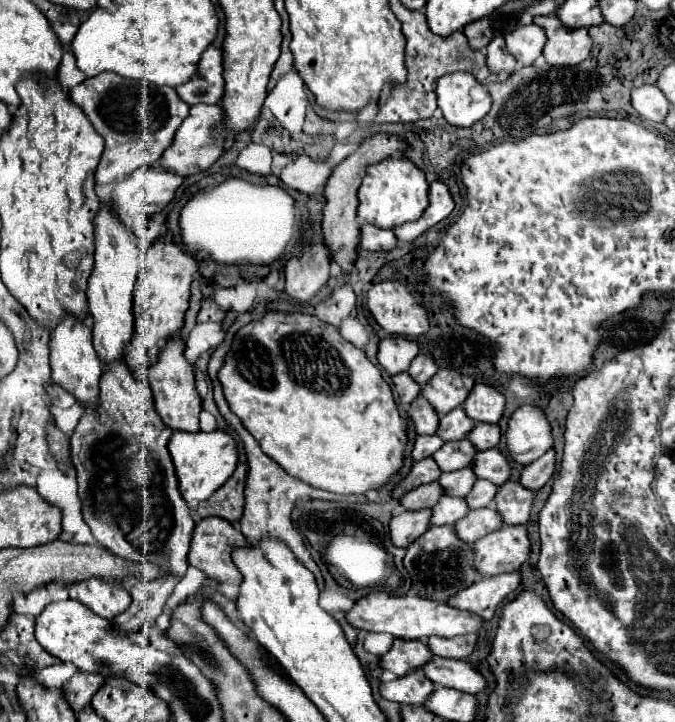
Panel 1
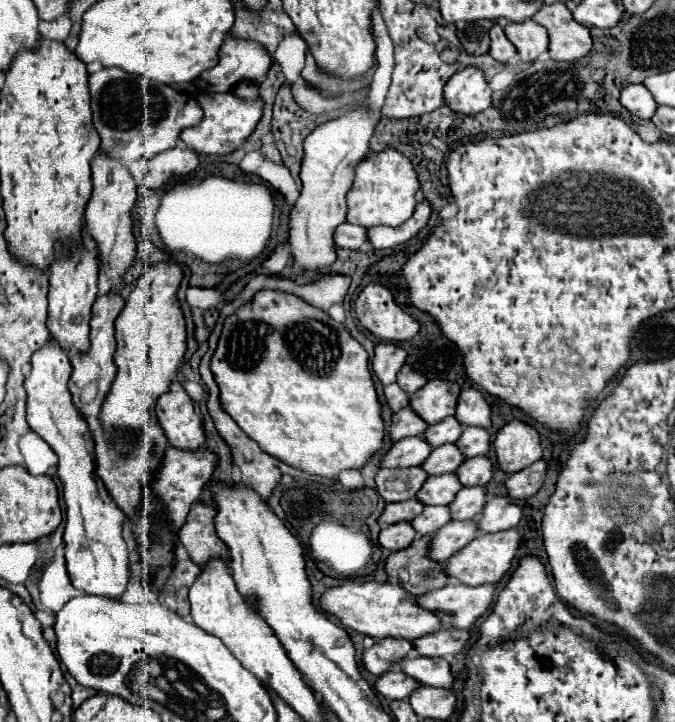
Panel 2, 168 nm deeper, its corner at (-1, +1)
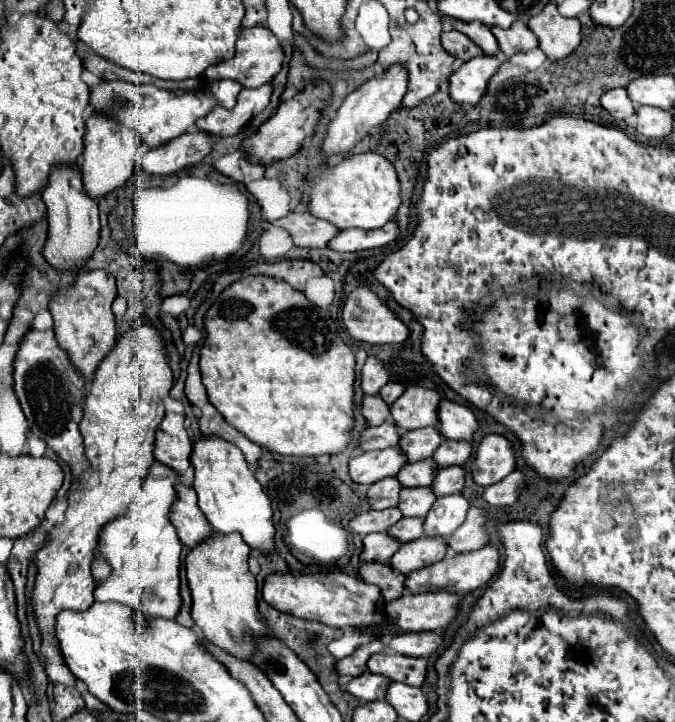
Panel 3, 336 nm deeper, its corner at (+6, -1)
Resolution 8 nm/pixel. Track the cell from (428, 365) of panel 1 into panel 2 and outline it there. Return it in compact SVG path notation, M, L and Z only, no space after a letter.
M404 365L404 367L400 369L400 373L398 373L396 383L398 383L408 395L412 395L412 393L416 393L416 391L426 383L426 377L420 375L418 371L414 371L412 367Z

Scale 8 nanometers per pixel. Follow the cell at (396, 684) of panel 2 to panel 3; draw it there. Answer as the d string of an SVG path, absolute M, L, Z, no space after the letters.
M365 671L347 685L341 685L341 689L349 691L353 697L361 701L377 701L377 699L385 699L389 685L391 681L385 675L373 675L371 671Z

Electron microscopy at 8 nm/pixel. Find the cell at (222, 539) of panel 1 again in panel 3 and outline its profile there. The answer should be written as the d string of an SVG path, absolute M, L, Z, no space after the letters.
M181 485L177 487L177 493L181 495L181 499L173 505L169 519L173 521L181 543L193 549L207 541L213 535L213 529L197 505L197 495L193 487Z

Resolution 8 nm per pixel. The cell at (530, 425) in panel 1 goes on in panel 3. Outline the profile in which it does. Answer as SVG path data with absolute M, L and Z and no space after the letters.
M499 433L487 435L479 443L475 461L471 465L473 481L477 485L489 487L507 477L513 469L515 469L515 451L511 441Z

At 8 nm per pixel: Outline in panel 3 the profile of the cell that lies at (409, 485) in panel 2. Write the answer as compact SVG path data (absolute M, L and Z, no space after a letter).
M385 477L377 483L373 483L367 491L369 503L373 509L389 509L389 507L397 507L399 503L399 491L401 491L401 483L397 481L397 477Z

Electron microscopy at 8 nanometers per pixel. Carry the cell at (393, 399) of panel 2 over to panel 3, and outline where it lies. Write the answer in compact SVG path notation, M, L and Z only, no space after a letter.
M369 395L363 399L361 413L369 425L381 425L389 419L389 413L391 413L389 409L391 409L391 405L385 403L381 395Z

